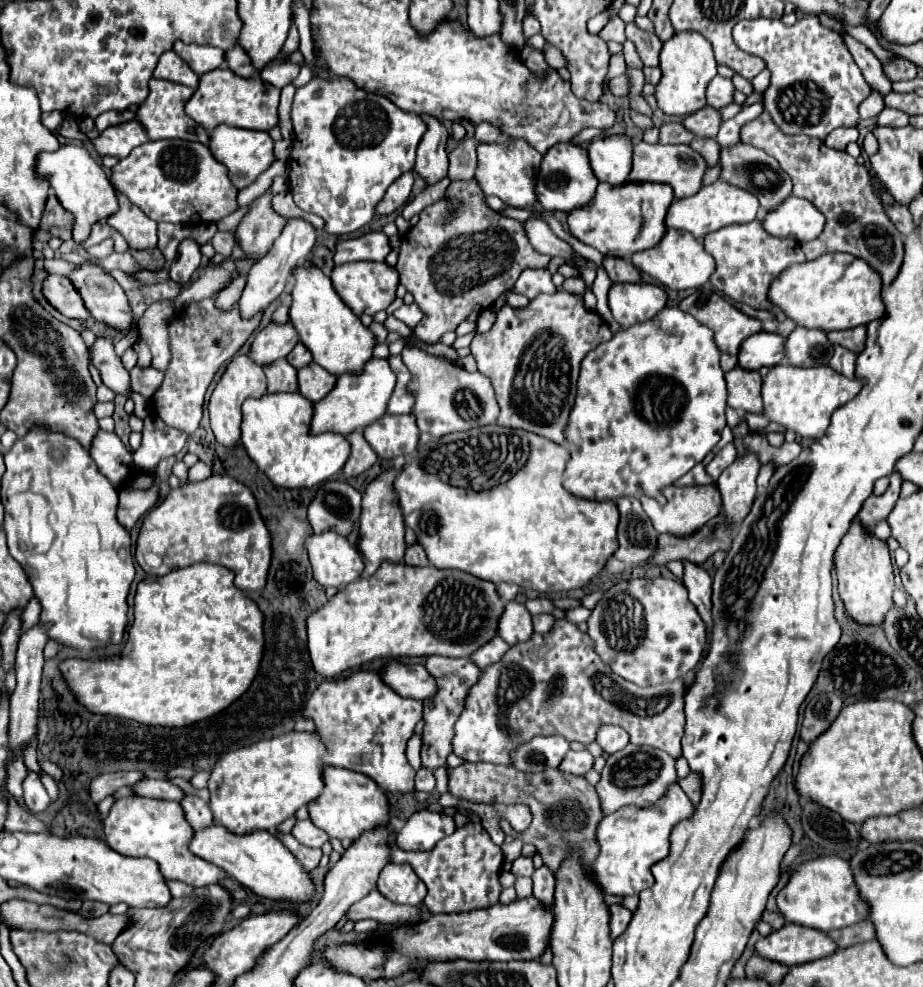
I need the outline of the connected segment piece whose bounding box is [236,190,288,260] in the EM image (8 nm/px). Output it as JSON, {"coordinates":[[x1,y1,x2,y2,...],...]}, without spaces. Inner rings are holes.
{"coordinates":[[266,190,260,198,256,198,236,230,244,254,254,256,256,260,260,260,268,252,268,248,288,222,272,208,272,196,272,190]]}

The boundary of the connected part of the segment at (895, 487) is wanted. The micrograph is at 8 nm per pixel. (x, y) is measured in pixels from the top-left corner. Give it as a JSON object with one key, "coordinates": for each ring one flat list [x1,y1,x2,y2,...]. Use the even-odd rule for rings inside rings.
{"coordinates":[[892,472,890,476,890,484,888,484,888,490,882,494,882,496,870,496,864,506,862,506,862,514,858,514,860,522,870,530,874,528,876,522,884,520,890,510,894,508,896,500,898,500,898,494,900,494,900,488,902,488,902,476,898,472]]}

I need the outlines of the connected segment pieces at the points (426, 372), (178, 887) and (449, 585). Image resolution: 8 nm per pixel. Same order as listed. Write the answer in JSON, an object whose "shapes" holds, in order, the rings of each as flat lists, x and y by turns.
{"shapes":[[[408,346,402,350,402,360,412,374,408,392,416,400,412,414,418,420,420,432,428,432,432,434,432,438,440,438,452,432,464,432,468,428,496,422,498,402,494,396,494,388,490,380,480,372,468,372,456,362]],[[168,880,168,888,172,888,172,896,174,898,182,898,182,896,190,896,194,892,194,888,190,884,184,882,176,882,176,880]],[[384,560,382,566,376,570,376,574,368,576,368,578,360,578,356,580,356,584,350,584,348,588,342,588,338,590,330,600,328,604,324,604,324,608,320,608,320,612,314,612,310,618,308,618,308,650,310,650,310,658,312,658,312,664,316,668,316,672,320,672,322,676,326,678,334,678,334,676,340,676,342,672,346,672,348,668,354,668,354,666,360,666,364,662,370,662,374,658,396,658,396,656,432,656,432,654,438,654,438,656,450,656,450,658,472,658,472,654,476,650,480,650,484,644,488,644,494,636,498,636,498,622,500,622,500,616,504,614,504,602,496,590,496,584,488,582,488,580,482,580,482,578,476,578,468,572,462,572,462,570,436,570,432,566,408,566,404,562,390,562,390,560]]]}

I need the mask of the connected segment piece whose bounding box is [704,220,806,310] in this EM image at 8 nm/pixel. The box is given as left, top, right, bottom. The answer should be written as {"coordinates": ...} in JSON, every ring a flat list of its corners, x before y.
{"coordinates":[[748,222,748,224,732,224,726,228,720,228,716,234,708,234,704,238,704,248,708,254,716,260,716,272,710,276,710,284,718,288,724,296,732,298,734,302,748,304,756,310,770,308,768,302,768,288,770,282,790,264,804,262,804,252,800,250,800,244,790,238,774,238,766,234,760,228,760,222]]}

